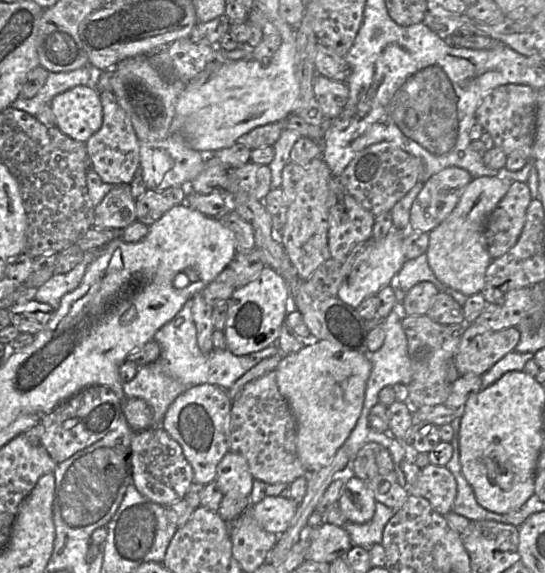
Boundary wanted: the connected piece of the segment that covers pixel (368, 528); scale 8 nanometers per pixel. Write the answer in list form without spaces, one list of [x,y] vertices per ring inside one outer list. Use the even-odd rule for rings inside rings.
[[[376,501],[374,515],[368,522],[347,522],[340,527],[349,534],[352,546],[371,548],[382,542],[384,528],[394,514],[389,507]]]

